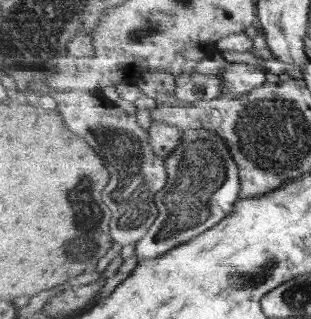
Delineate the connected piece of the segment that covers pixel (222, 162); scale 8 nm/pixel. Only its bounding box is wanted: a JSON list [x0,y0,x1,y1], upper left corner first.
[135,129,237,263]

